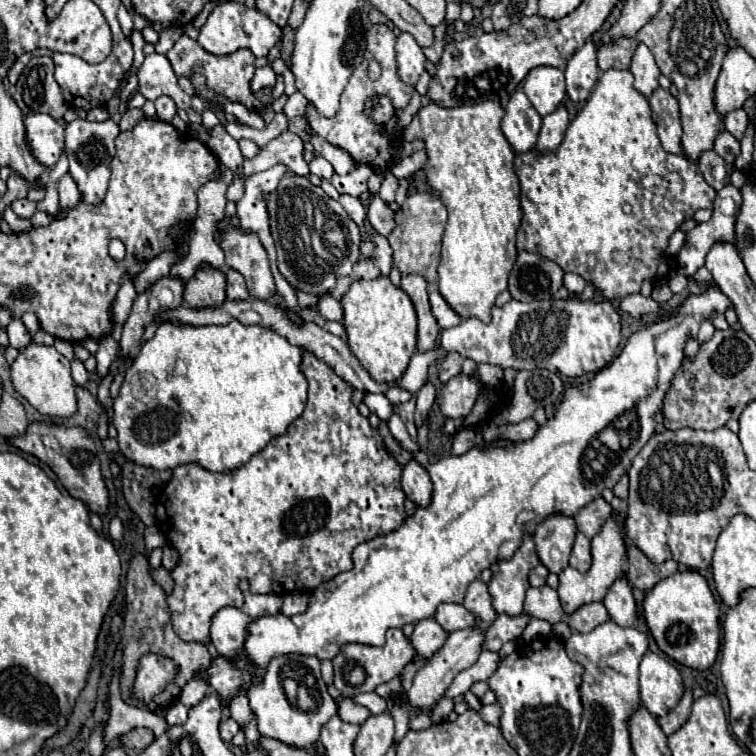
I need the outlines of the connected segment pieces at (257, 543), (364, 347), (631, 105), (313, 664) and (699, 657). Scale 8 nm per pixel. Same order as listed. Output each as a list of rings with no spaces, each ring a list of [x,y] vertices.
[[[310,352],[302,354],[300,370],[302,370],[302,374],[308,382],[308,402],[306,402],[306,408],[304,408],[302,416],[298,416],[288,426],[288,430],[284,434],[276,436],[262,452],[252,456],[248,464],[240,466],[234,472],[216,472],[216,474],[212,474],[208,470],[202,470],[196,464],[186,464],[186,466],[174,468],[174,476],[164,486],[162,496],[156,504],[158,526],[166,534],[170,544],[180,554],[178,566],[172,570],[174,592],[168,596],[168,606],[170,606],[170,614],[172,614],[174,632],[186,642],[206,642],[208,640],[210,614],[214,614],[214,610],[220,610],[222,606],[236,606],[236,608],[242,606],[240,580],[248,580],[250,582],[250,592],[254,592],[254,594],[278,594],[278,596],[284,596],[284,594],[290,594],[290,592],[310,594],[310,590],[314,590],[314,586],[318,586],[318,582],[326,582],[326,580],[334,578],[334,574],[340,574],[342,570],[350,570],[352,550],[354,550],[354,546],[358,546],[358,542],[366,542],[366,538],[374,538],[374,534],[388,534],[390,530],[396,530],[402,524],[402,518],[406,518],[406,510],[404,510],[406,496],[404,496],[404,490],[400,486],[402,468],[386,452],[384,444],[380,442],[378,430],[374,430],[368,424],[368,418],[364,418],[358,412],[358,408],[352,404],[352,390],[346,388],[346,382],[342,382],[342,378],[338,378],[334,374],[334,370],[330,370],[330,366],[326,366],[326,362],[322,362],[320,358],[316,358]]]
[[[378,276],[374,280],[354,280],[348,292],[344,292],[344,296],[340,298],[340,306],[344,312],[342,324],[348,334],[348,346],[360,360],[360,364],[368,370],[368,374],[376,382],[396,382],[398,378],[402,378],[412,354],[416,352],[416,318],[408,294],[396,288],[388,276]]]
[[[610,68],[610,70],[602,72],[602,76],[600,76],[594,92],[586,100],[584,108],[570,122],[570,126],[566,130],[566,136],[560,142],[560,146],[556,150],[552,150],[552,152],[546,152],[546,154],[542,154],[536,148],[532,148],[530,152],[516,154],[516,160],[514,160],[514,168],[516,168],[516,174],[520,178],[520,188],[522,188],[520,202],[522,202],[522,212],[524,212],[524,218],[522,218],[522,224],[520,224],[520,230],[518,230],[518,250],[536,252],[536,254],[542,254],[544,258],[550,258],[550,260],[558,262],[558,266],[562,266],[564,272],[576,272],[576,274],[580,274],[584,280],[592,282],[602,292],[604,298],[610,298],[610,300],[620,300],[620,298],[626,298],[630,294],[640,292],[642,280],[656,276],[658,264],[662,260],[662,252],[666,250],[672,232],[684,220],[692,218],[692,214],[696,210],[710,208],[712,200],[716,196],[716,190],[704,180],[704,176],[698,170],[696,162],[690,162],[684,156],[670,154],[670,152],[662,150],[662,146],[658,142],[658,136],[656,136],[656,130],[654,130],[654,122],[650,118],[650,104],[648,104],[648,100],[640,92],[636,92],[636,88],[632,86],[632,82],[634,82],[634,76],[632,76],[630,70]]]
[[[286,654],[286,658],[272,658],[262,682],[250,686],[248,702],[256,714],[256,724],[262,736],[270,736],[294,748],[310,748],[318,742],[320,728],[336,714],[336,702],[326,690],[320,674],[318,658],[302,658],[300,654]]]
[[[696,570],[676,572],[658,582],[644,598],[644,618],[660,650],[672,660],[694,670],[708,670],[720,648],[720,606],[702,574]]]

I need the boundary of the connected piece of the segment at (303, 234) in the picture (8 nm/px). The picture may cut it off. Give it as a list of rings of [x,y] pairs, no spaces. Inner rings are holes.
[[[288,170],[278,188],[266,194],[266,208],[278,252],[278,270],[294,290],[320,298],[334,290],[338,276],[352,274],[352,266],[360,260],[362,230],[340,202],[330,198],[320,186]]]

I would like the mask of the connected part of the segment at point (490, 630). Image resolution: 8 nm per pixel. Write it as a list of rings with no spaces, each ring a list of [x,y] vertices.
[[[500,614],[484,632],[484,650],[500,650],[502,644],[520,638],[522,630],[528,624],[528,614],[522,614],[518,618],[510,618],[506,614]]]

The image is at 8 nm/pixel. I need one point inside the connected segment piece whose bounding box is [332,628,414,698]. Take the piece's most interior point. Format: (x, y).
(378, 665)

